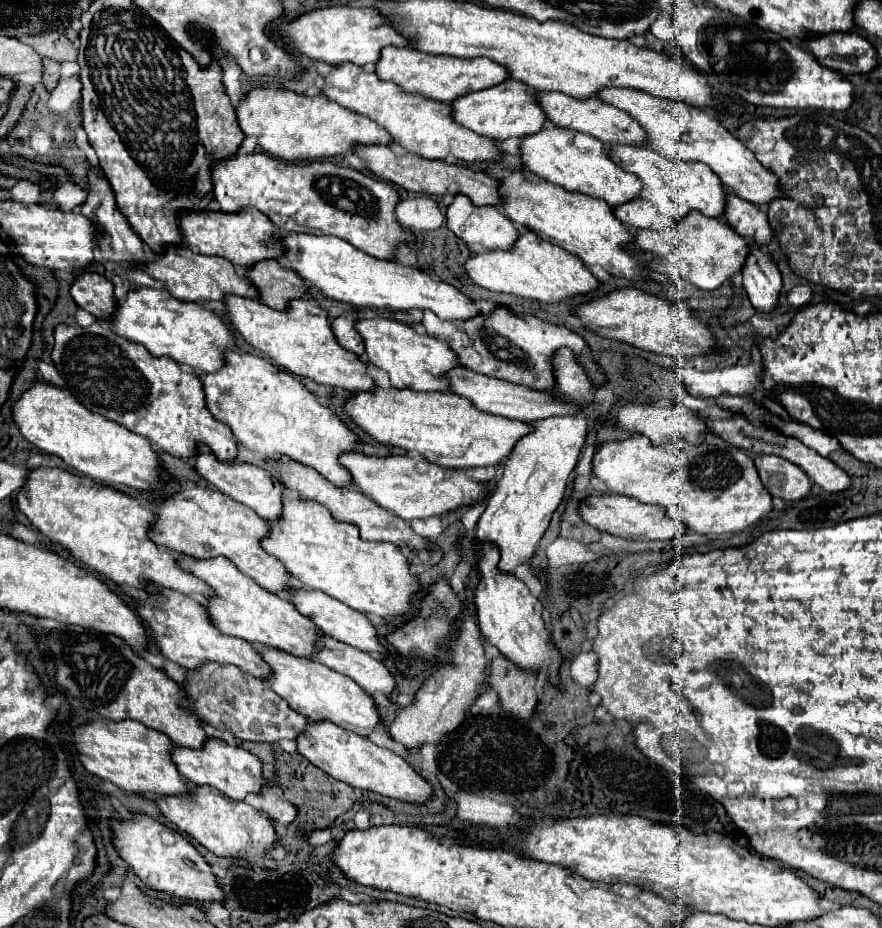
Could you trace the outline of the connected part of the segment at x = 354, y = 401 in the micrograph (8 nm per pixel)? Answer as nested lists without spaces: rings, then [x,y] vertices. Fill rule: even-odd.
[[[373,388],[369,392],[351,394],[343,412],[373,440],[385,446],[397,446],[403,450],[415,450],[429,462],[435,462],[443,468],[475,468],[475,466],[495,466],[503,462],[513,450],[515,442],[531,432],[531,424],[509,420],[503,416],[493,416],[487,412],[479,412],[467,398],[451,394],[451,392],[415,392],[415,390],[397,390],[397,388]]]

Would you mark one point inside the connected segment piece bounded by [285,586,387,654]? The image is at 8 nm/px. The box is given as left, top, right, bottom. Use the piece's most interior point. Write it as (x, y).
(338, 620)

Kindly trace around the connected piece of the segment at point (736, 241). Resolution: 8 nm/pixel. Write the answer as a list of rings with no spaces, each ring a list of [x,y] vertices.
[[[689,212],[681,222],[663,232],[651,232],[643,228],[635,230],[631,244],[627,244],[627,252],[637,256],[653,254],[655,258],[647,262],[653,272],[665,274],[673,280],[681,278],[703,290],[715,290],[727,278],[731,278],[733,272],[739,272],[743,268],[747,246],[749,242],[739,236],[725,220],[703,216],[701,212]]]

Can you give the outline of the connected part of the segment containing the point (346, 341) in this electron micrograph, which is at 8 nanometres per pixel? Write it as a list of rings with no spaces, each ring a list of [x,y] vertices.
[[[341,314],[339,318],[333,320],[331,328],[333,328],[333,334],[335,334],[335,340],[341,348],[361,356],[363,354],[363,340],[361,336],[357,334],[353,322],[357,320],[357,314]]]

